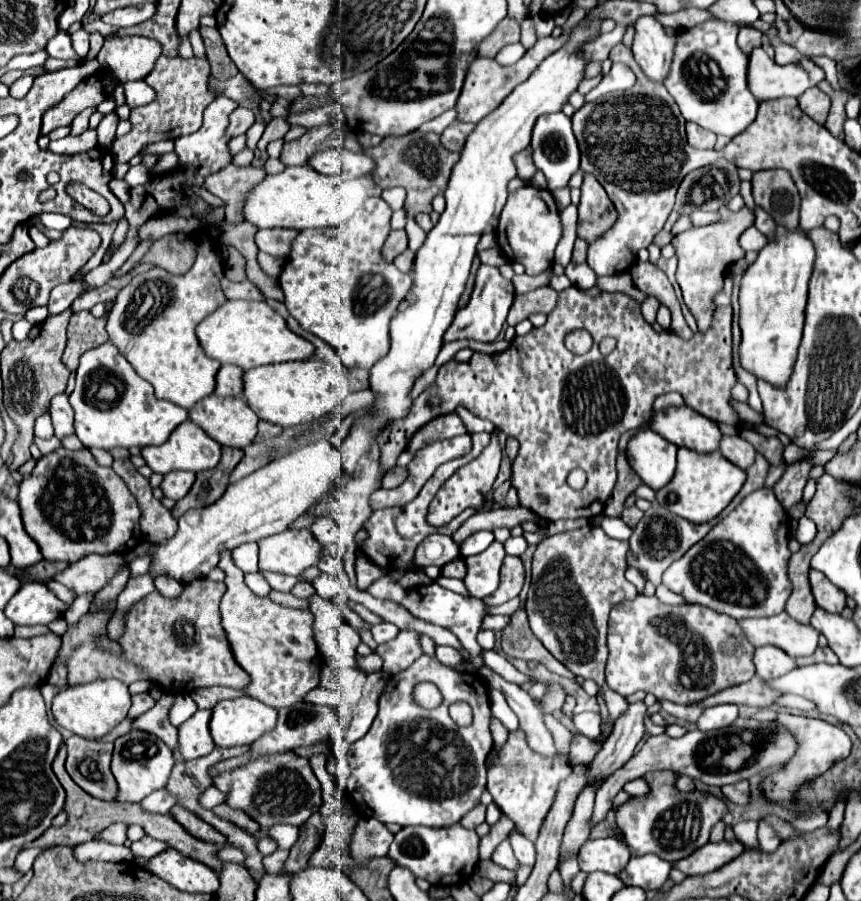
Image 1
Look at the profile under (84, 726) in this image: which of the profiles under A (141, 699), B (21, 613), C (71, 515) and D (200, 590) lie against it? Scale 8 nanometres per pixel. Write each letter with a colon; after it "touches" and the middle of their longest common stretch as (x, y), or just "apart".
A: touches (130, 706)
B: apart
C: apart
D: touches (99, 679)

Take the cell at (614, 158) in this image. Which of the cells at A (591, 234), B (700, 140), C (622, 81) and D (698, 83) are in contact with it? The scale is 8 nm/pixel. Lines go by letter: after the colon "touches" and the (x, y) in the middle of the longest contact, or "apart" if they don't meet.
A: touches (611, 202)
B: touches (690, 144)
C: touches (618, 90)
D: touches (674, 101)

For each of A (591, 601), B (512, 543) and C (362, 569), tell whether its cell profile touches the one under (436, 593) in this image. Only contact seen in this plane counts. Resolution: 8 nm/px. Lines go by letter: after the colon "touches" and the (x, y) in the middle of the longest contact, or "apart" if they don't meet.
A: apart
B: apart
C: touches (376, 580)

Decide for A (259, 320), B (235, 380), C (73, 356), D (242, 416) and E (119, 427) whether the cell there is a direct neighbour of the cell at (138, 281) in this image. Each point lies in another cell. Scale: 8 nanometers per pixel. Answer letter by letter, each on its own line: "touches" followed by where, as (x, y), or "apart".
A: touches (198, 338)
B: touches (215, 378)
C: touches (106, 330)
D: touches (200, 399)
E: touches (146, 379)

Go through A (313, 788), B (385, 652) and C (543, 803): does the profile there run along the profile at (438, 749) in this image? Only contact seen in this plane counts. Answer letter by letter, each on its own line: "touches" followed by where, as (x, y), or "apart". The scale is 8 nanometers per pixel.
A: apart
B: touches (407, 667)
C: touches (485, 778)

